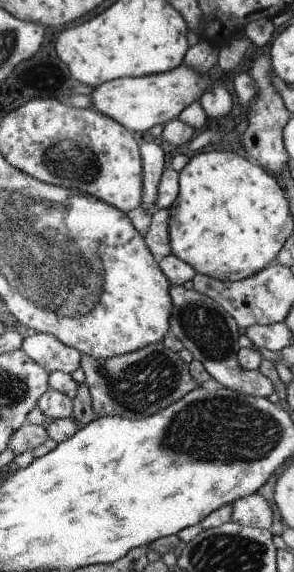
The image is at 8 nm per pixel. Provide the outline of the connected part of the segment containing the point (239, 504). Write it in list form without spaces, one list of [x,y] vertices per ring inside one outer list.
[[[259,493],[245,496],[232,503],[231,522],[242,526],[266,529],[273,525],[273,511]]]

